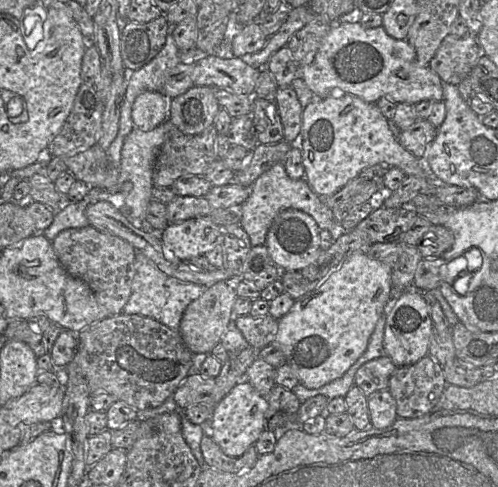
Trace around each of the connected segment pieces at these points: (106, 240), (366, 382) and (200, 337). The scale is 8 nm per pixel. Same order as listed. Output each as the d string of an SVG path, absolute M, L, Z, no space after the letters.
M88 225L61 231L52 241L52 246L62 267L88 284L97 302L106 308L109 316L121 313L130 298L135 275L136 249L130 243Z
M384 355L363 364L355 374L354 385L359 387L366 397L388 388L389 380L397 366Z
M217 282L209 287L185 309L179 326L181 338L192 354L210 354L212 349L221 342L228 325L232 321L233 305L236 295L232 282Z

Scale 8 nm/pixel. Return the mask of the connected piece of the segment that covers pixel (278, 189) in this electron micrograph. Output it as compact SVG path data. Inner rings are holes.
M284 162L273 165L263 173L250 187L250 195L241 205L240 225L247 233L252 246L264 245L272 222L276 216L285 209L296 209L310 215L317 223L320 230L328 230L336 240L343 230L333 214L332 210L326 207L305 179L293 180L285 171Z

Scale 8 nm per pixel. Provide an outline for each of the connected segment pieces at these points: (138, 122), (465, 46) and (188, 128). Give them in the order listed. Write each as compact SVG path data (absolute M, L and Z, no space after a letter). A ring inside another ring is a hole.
M145 91L138 95L132 106L134 128L150 131L167 119L167 106L160 92Z
M470 33L463 37L448 34L428 66L442 82L458 85L468 77L481 55L477 36Z
M193 86L172 99L168 120L185 135L198 135L214 124L220 109L215 90L207 86Z

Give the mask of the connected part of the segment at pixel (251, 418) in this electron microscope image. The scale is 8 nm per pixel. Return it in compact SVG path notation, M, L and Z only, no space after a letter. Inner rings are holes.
M239 383L216 405L210 420L200 424L204 435L209 435L228 456L240 456L254 445L265 429L265 414L268 409L267 397L259 393L250 383Z

